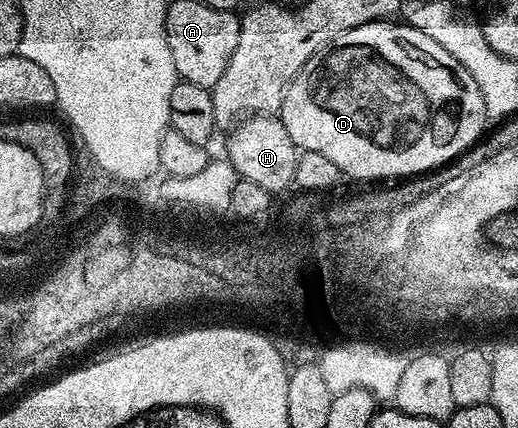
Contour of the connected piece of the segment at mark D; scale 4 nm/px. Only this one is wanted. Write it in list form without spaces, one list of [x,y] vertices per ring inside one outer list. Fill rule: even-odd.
[[[398,21],[365,23],[356,25],[356,29],[348,29],[348,33],[335,39],[321,55],[310,59],[308,65],[304,65],[304,69],[300,69],[300,73],[294,78],[292,85],[288,85],[286,96],[282,102],[280,118],[284,129],[288,129],[288,137],[292,137],[294,146],[302,151],[320,153],[324,157],[328,157],[328,161],[332,161],[332,165],[336,165],[343,176],[351,175],[354,179],[398,181],[403,177],[424,175],[426,172],[445,167],[451,161],[457,160],[461,151],[468,150],[478,138],[478,141],[483,138],[488,127],[484,97],[480,93],[476,81],[472,81],[472,73],[468,73],[468,69],[464,69],[464,65],[460,65],[460,61],[456,61],[456,57],[452,57],[452,53],[448,53],[448,49],[444,49],[444,45],[432,41],[432,37],[428,33],[410,26],[406,21],[394,22]]]

